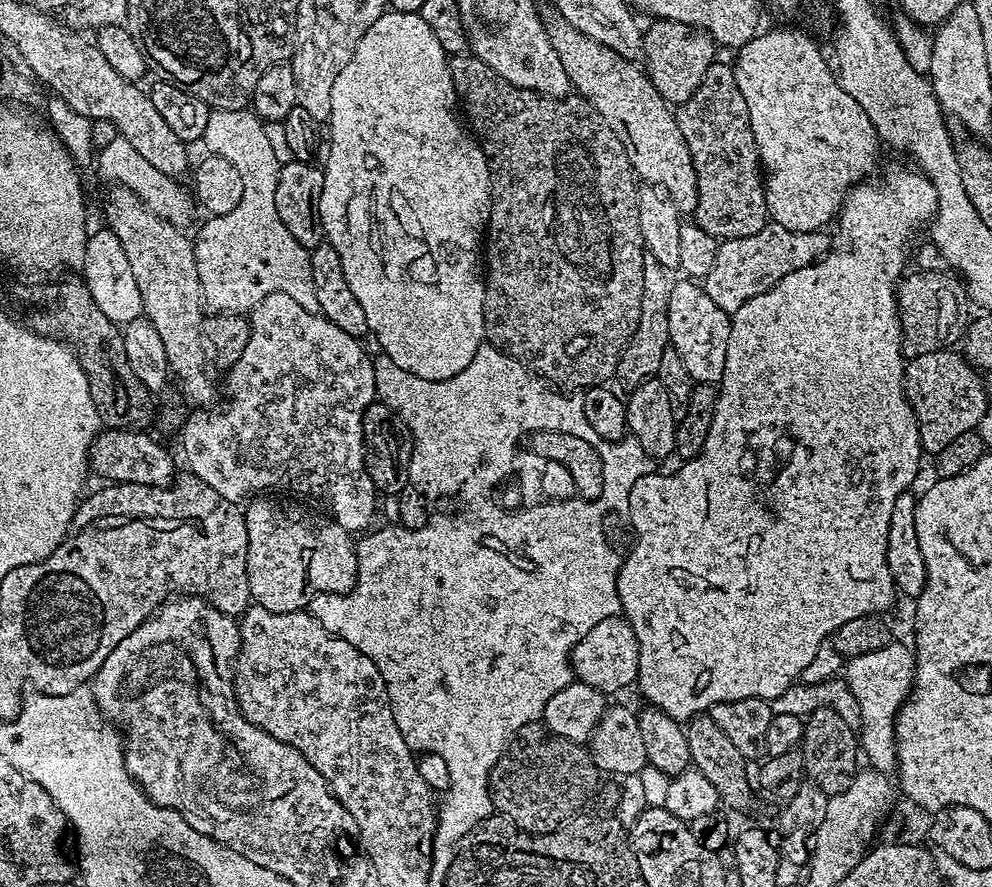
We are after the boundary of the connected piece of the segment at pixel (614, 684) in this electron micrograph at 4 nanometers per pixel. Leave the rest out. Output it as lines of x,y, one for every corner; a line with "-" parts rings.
623,615
611,616
598,622
598,626
594,626
590,634
583,636
572,651
572,671
575,679
581,684
590,684
605,694
620,692
631,684
633,687
640,675
639,661
638,638

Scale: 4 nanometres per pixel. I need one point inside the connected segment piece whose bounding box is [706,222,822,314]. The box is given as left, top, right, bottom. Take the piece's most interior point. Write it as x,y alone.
744,267

